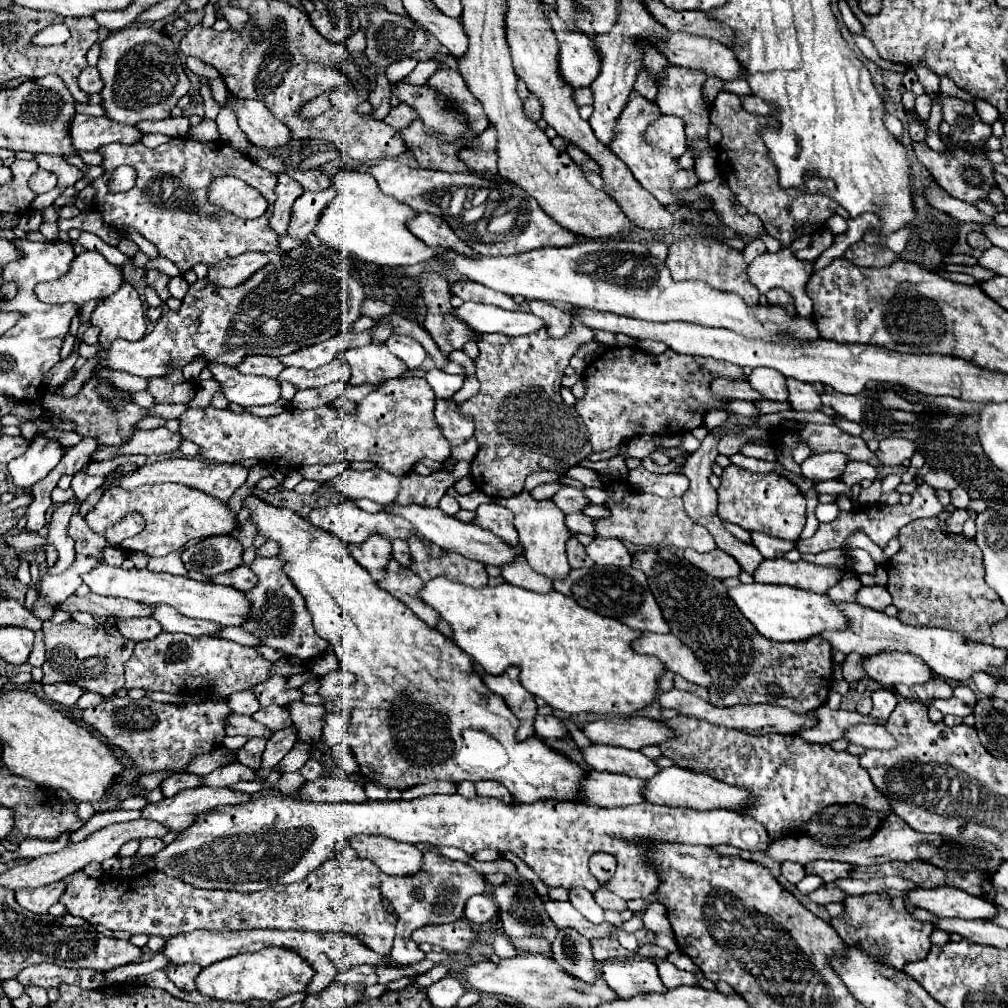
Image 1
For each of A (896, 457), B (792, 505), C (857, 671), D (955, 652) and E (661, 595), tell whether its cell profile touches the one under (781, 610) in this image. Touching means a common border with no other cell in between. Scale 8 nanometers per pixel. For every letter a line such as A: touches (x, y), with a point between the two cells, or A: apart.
A: apart
B: apart
C: apart
D: touches (844, 618)
E: touches (756, 628)

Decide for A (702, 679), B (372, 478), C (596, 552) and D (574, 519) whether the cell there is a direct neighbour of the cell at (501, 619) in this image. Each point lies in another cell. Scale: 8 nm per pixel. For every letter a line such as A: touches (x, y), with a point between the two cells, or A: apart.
A: touches (646, 654)
B: apart
C: apart
D: apart

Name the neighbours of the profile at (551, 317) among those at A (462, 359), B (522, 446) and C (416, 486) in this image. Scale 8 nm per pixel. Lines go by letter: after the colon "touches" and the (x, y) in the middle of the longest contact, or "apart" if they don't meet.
A: apart
B: touches (561, 336)
C: apart

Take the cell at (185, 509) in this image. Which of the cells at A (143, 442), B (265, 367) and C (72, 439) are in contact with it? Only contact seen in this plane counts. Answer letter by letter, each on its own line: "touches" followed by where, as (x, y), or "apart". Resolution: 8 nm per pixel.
A: apart
B: apart
C: apart

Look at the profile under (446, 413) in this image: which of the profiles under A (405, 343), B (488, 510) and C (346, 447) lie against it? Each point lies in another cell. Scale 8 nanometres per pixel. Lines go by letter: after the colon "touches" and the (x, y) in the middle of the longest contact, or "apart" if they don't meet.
A: apart
B: apart
C: touches (439, 426)

